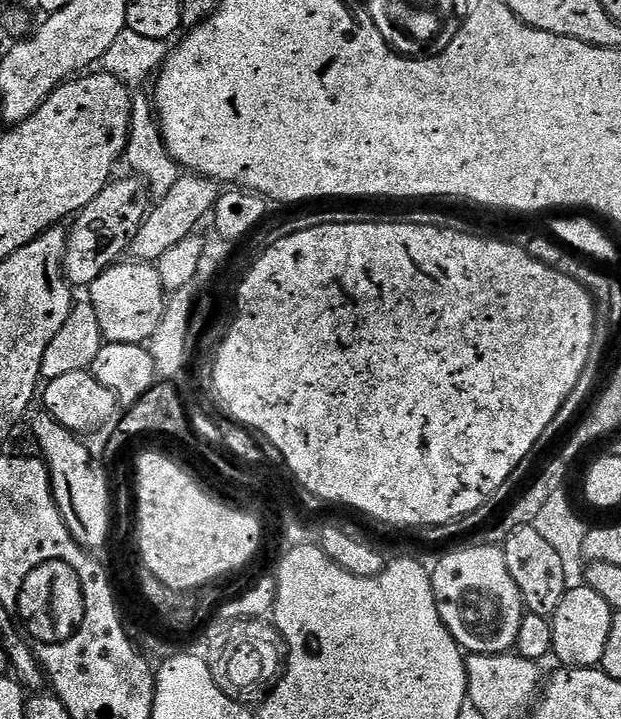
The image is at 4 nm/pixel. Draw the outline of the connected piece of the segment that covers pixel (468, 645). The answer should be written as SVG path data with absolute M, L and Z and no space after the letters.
M482 542L473 548L456 548L437 562L430 575L438 614L465 653L502 654L515 649L526 609L506 570L503 547Z

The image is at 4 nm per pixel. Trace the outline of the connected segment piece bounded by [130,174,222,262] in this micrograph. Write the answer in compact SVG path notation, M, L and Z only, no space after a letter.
M180 174L174 186L171 187L170 192L151 209L150 215L144 224L141 226L138 234L132 239L132 246L130 249L131 259L143 260L145 262L157 262L166 252L166 250L173 249L178 242L182 242L188 236L193 235L197 231L196 227L203 222L204 219L209 219L210 213L216 207L216 200L219 199L222 193L222 188L217 181L209 180L206 176L199 174Z

